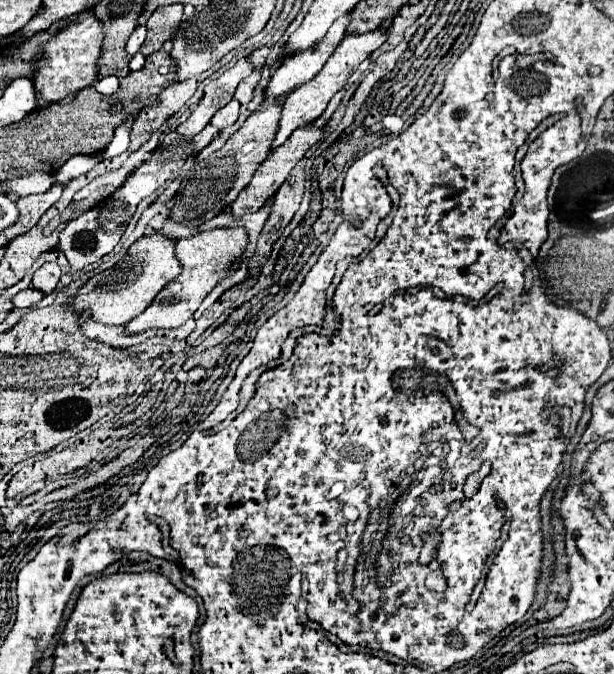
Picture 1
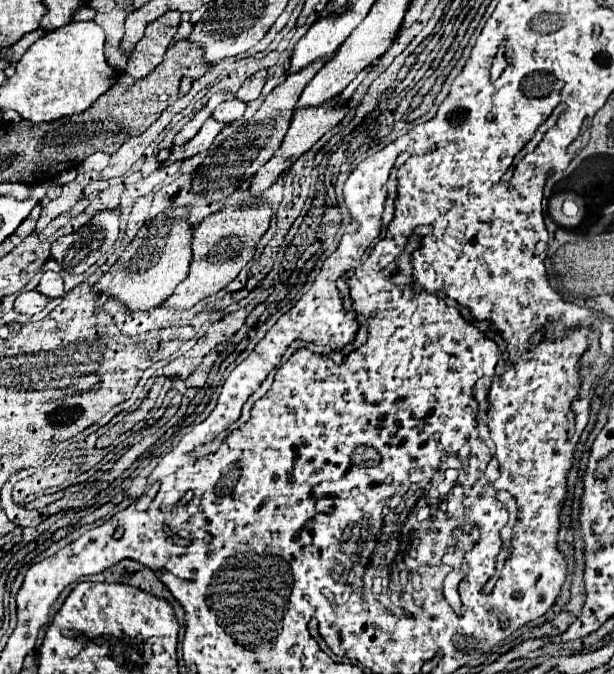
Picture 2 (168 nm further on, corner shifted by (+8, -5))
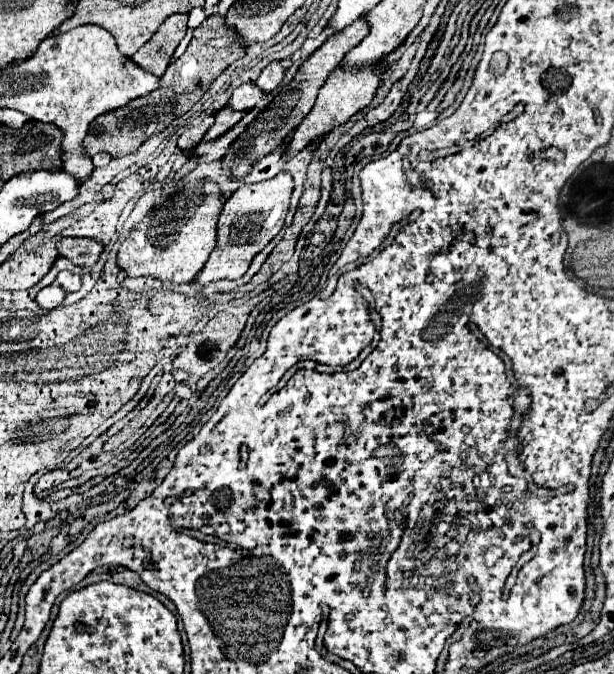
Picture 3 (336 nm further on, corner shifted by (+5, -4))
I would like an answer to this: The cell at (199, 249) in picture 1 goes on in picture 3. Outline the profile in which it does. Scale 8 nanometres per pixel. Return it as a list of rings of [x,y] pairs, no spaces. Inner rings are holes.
[[[279,173],[277,177],[257,183],[241,185],[223,205],[217,221],[217,245],[211,251],[205,267],[197,273],[197,285],[205,287],[221,279],[241,279],[249,269],[253,257],[281,231],[289,199],[293,191],[293,179],[289,173]]]

